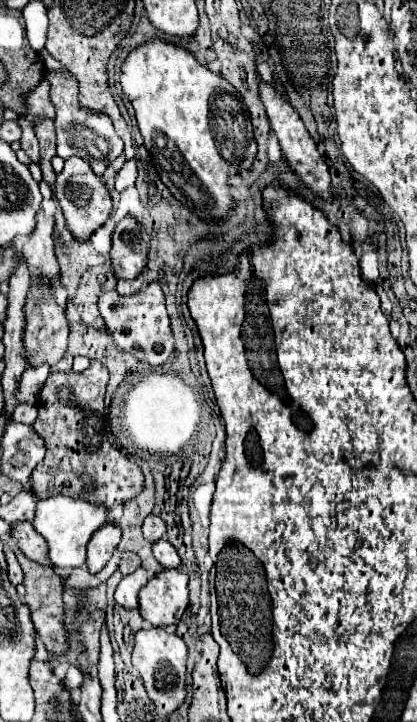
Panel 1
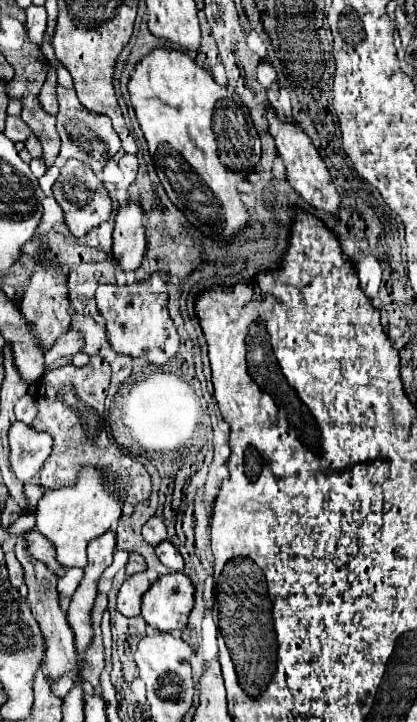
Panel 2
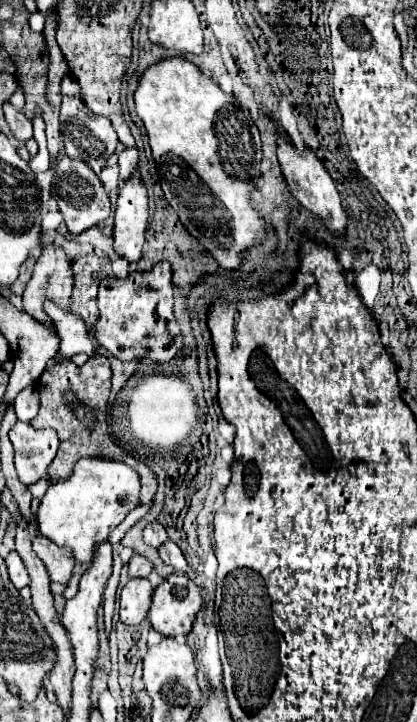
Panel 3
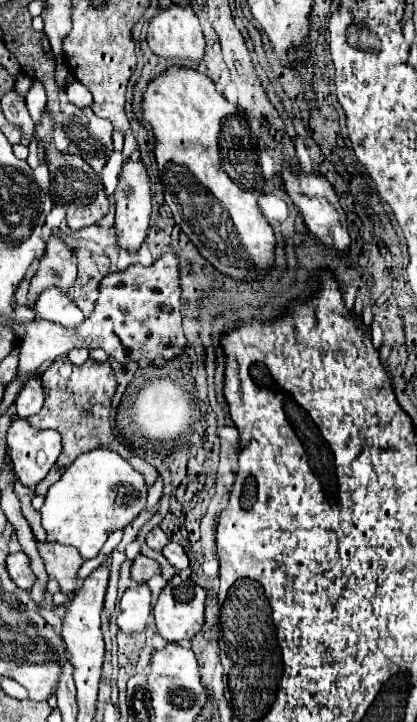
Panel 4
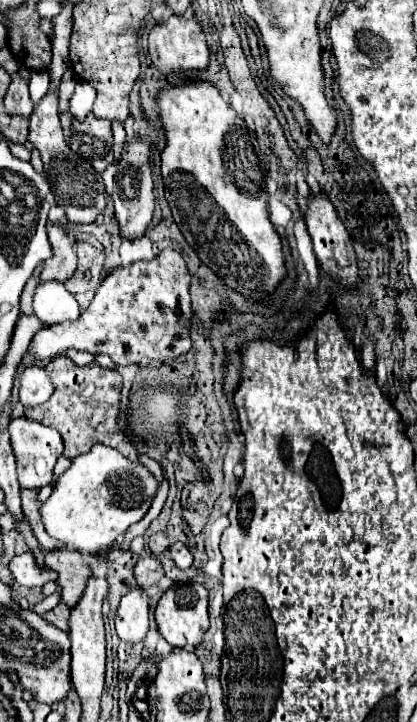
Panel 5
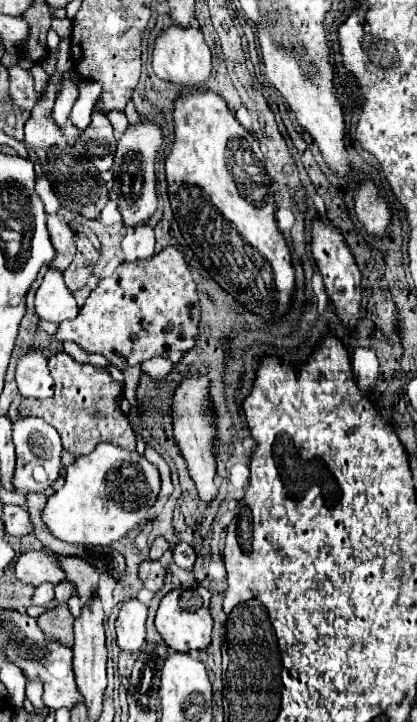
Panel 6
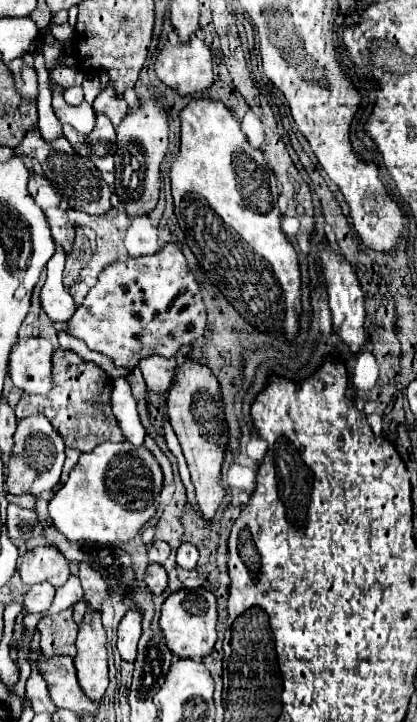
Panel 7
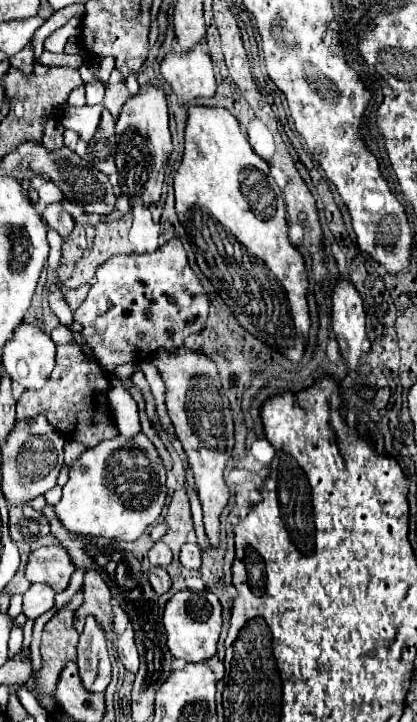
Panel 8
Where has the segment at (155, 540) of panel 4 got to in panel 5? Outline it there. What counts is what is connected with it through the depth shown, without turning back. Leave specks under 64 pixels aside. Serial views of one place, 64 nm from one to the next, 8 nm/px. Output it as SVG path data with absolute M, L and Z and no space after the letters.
M156 532L156 534L152 534L152 536L148 538L148 548L150 548L152 554L158 556L158 554L162 554L162 552L166 552L166 550L170 548L170 542L168 542L166 534Z

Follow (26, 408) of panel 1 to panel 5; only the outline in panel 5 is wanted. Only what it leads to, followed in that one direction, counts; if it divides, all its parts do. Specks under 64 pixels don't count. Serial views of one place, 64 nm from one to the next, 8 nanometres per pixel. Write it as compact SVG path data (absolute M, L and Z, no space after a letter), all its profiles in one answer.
M32 362L20 372L20 402L24 406L44 404L52 396L52 392L52 380L46 374L44 366L40 366L40 362Z

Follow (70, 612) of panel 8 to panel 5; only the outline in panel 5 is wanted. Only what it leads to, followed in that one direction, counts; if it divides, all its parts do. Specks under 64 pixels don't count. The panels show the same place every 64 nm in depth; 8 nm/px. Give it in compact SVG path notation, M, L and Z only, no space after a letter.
M60 600L60 604L56 608L52 608L50 612L44 614L44 620L50 622L52 626L56 626L62 632L68 632L68 618L70 618L70 610L64 604L64 600Z

